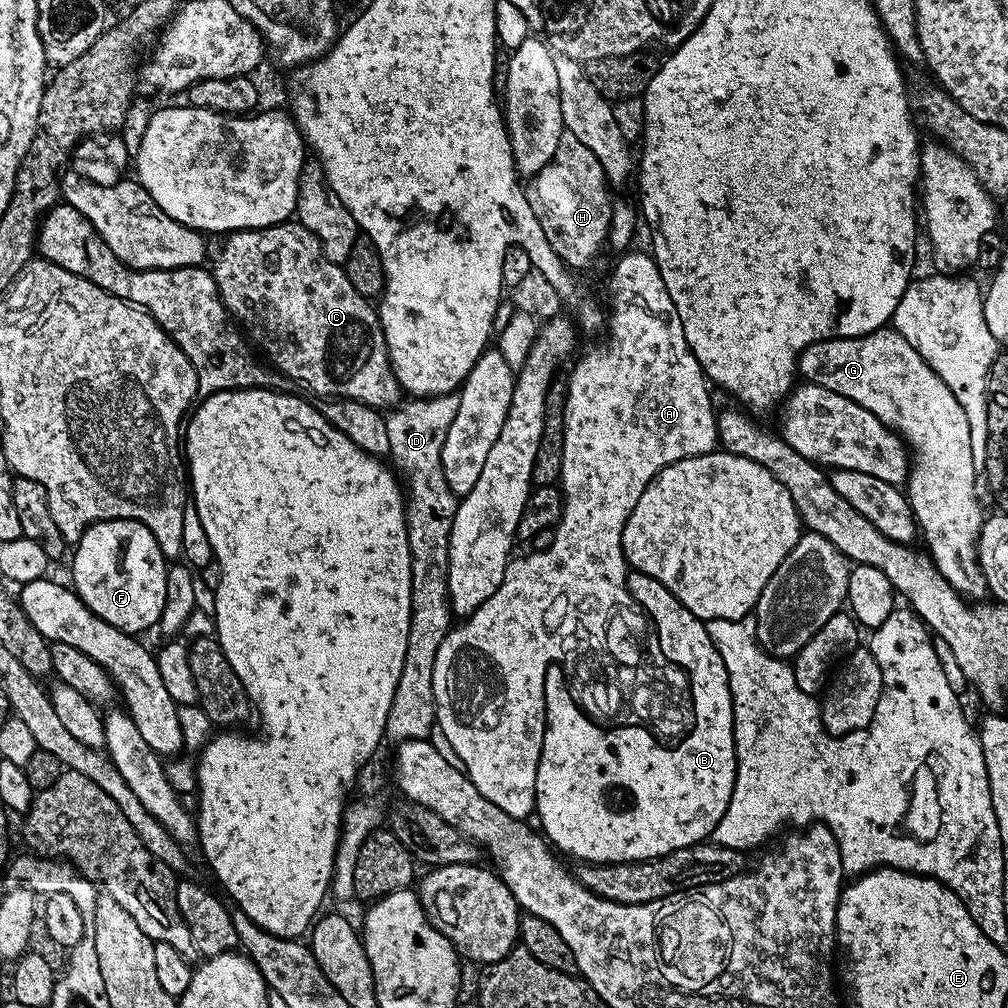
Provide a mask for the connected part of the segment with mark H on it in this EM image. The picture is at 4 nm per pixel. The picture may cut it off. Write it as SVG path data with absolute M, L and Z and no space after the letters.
M565 130L560 135L558 150L554 150L554 158L546 167L534 177L536 189L530 192L532 209L538 219L542 230L546 234L546 244L552 247L552 251L560 255L561 260L573 270L584 268L606 244L608 234L608 217L610 209L614 203L614 197L611 196L610 185L604 177L604 171L600 168L598 158L594 156L593 151L587 148L574 134Z

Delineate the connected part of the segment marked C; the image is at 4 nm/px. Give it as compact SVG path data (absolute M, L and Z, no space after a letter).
M285 222L275 224L269 228L248 228L245 232L230 232L223 237L224 245L216 256L216 265L211 265L210 271L216 280L216 288L220 291L220 300L233 321L241 325L249 324L256 336L265 336L260 348L268 355L268 360L284 376L305 384L316 396L328 396L324 398L335 398L337 400L353 400L359 404L365 404L377 410L388 410L401 403L402 384L397 380L395 372L392 371L392 364L388 360L388 347L384 341L384 331L380 325L380 318L375 307L370 305L369 297L358 294L354 286L350 286L350 278L339 264L332 264L326 257L320 246L319 238L310 230L306 230L299 222Z

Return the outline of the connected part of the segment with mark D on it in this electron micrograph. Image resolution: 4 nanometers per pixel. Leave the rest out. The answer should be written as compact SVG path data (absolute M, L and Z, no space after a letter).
M448 392L445 396L412 398L407 401L408 405L405 403L386 416L386 434L390 434L388 456L395 471L401 477L408 476L404 517L408 523L412 559L412 613L406 662L402 666L398 686L394 690L394 702L390 702L390 714L384 727L387 739L393 742L427 740L437 727L434 658L450 627L448 547L458 503L458 497L448 489L442 474L442 446L448 443L450 422L454 422L454 414L458 414L459 401L456 392Z

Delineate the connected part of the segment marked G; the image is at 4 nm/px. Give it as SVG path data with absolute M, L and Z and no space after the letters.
M885 326L878 329L877 332L871 332L865 336L841 336L835 340L817 340L816 343L801 350L798 357L798 372L801 377L804 375L803 379L807 383L817 384L826 390L834 390L834 394L842 394L843 397L850 398L855 404L870 410L884 425L903 437L912 455L910 471L906 481L906 495L908 504L912 508L912 515L915 516L919 531L922 533L922 540L924 536L925 542L928 543L926 551L931 556L932 561L936 563L936 569L942 574L942 578L946 578L946 582L954 591L960 593L969 601L983 601L989 595L989 591L986 578L980 572L980 560L976 557L976 544L980 541L980 531L986 519L986 512L980 509L980 500L976 497L978 470L974 466L975 456L971 453L970 422L966 422L966 410L962 410L962 406L959 405L958 398L954 397L950 386L946 386L946 382L942 382L942 378L938 378L938 374L924 361L922 354L918 354L918 350L914 350L914 346L910 346L910 342L906 342L906 338L902 338L902 334L898 334L896 329L891 326Z

